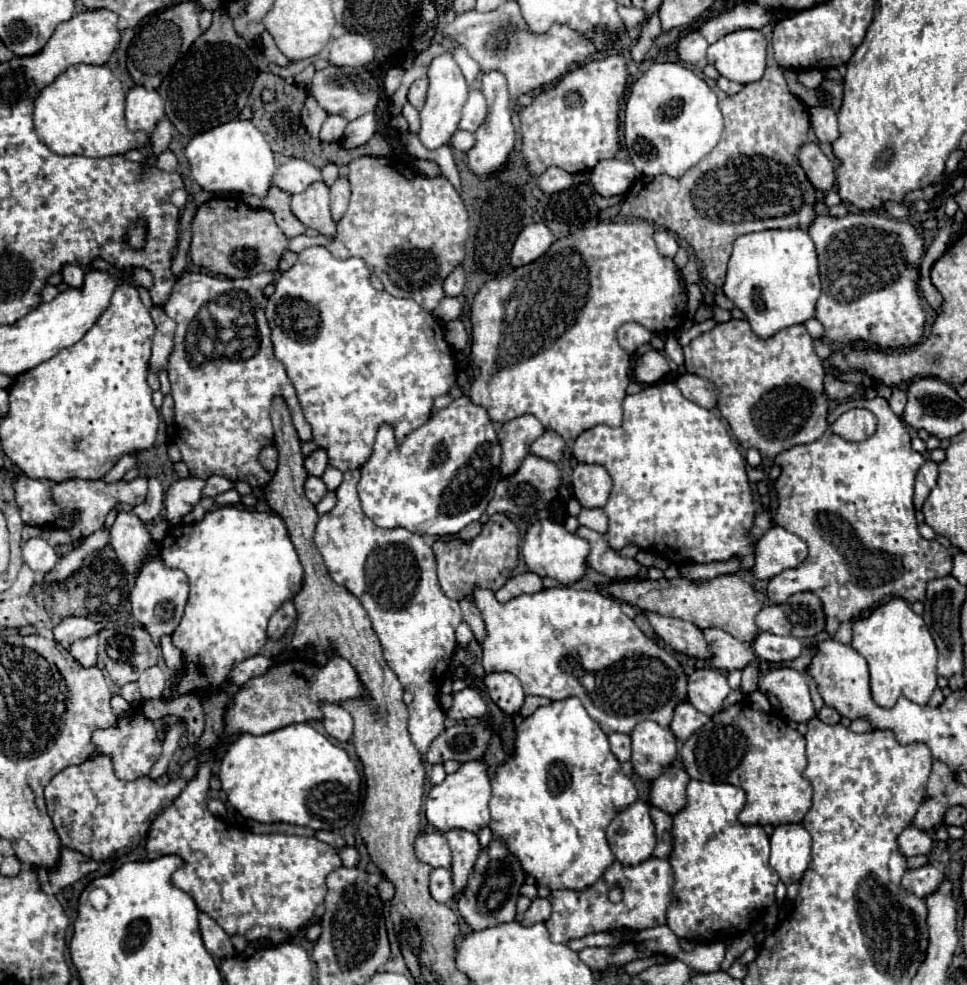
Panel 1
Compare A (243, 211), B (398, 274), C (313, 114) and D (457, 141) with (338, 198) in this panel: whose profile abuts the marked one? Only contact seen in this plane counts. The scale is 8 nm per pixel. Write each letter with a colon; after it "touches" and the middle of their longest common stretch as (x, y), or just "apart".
A: apart
B: touches (349, 198)
C: apart
D: apart

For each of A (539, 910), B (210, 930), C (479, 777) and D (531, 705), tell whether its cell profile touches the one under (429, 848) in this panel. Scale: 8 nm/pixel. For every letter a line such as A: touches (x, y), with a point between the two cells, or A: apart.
A: apart
B: apart
C: touches (437, 831)
D: apart

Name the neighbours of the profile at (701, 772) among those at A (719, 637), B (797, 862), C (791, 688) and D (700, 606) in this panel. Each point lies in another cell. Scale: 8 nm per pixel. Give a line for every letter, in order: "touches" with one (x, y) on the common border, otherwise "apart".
A: apart
B: touches (788, 822)
C: touches (782, 717)
D: apart

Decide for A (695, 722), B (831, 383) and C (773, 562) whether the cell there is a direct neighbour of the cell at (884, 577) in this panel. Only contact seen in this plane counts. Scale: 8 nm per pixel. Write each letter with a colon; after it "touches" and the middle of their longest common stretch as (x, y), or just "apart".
A: apart
B: touches (845, 399)
C: touches (801, 540)

